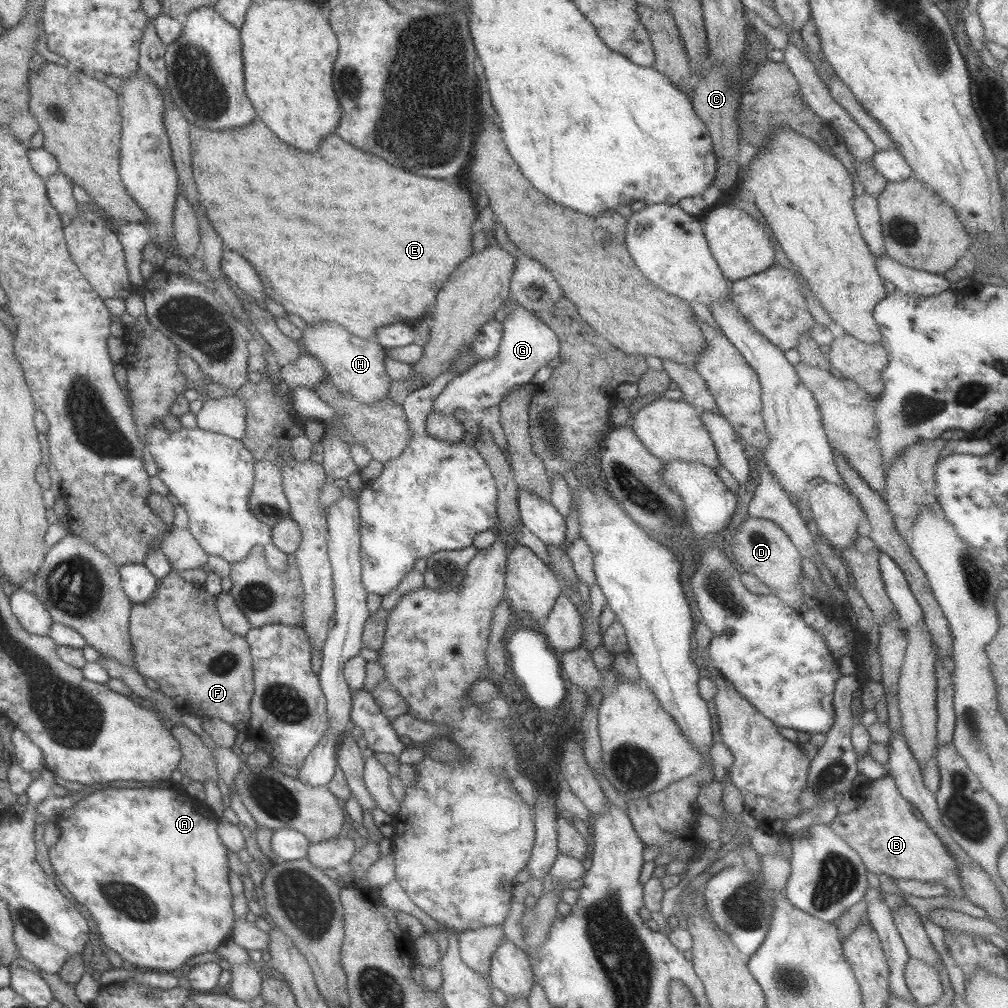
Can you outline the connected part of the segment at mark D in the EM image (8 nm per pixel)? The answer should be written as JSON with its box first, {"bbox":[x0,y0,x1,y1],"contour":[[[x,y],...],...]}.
{"bbox":[729,515,804,610],"contour":[[[749,515],[738,529],[729,551],[736,567],[742,572],[755,574],[773,590],[772,596],[781,598],[784,604],[803,610],[803,592],[799,587],[799,578],[804,573],[802,556],[787,532],[773,520],[754,518]]]}

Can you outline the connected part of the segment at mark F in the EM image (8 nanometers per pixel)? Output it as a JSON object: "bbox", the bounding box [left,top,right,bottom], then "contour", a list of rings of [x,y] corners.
{"bbox":[130,571,255,725],"contour":[[[176,571],[159,579],[152,596],[144,604],[132,606],[130,641],[134,649],[135,670],[156,681],[159,692],[175,699],[183,712],[219,718],[233,725],[242,721],[249,724],[250,703],[255,692],[252,654],[244,637],[232,634],[222,625],[217,596],[208,593],[203,584],[187,582]]]}

